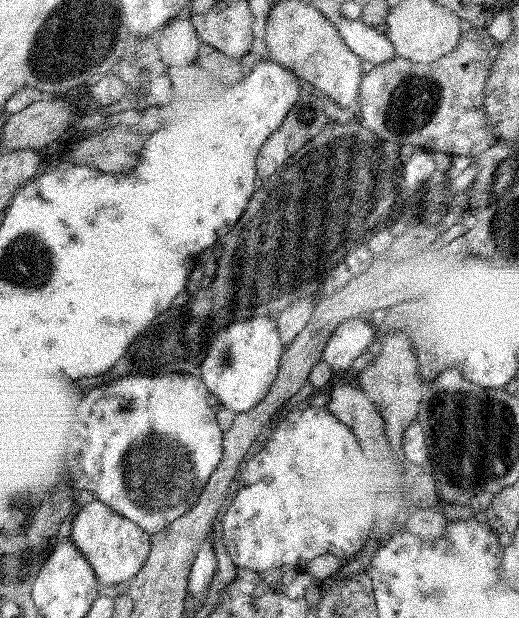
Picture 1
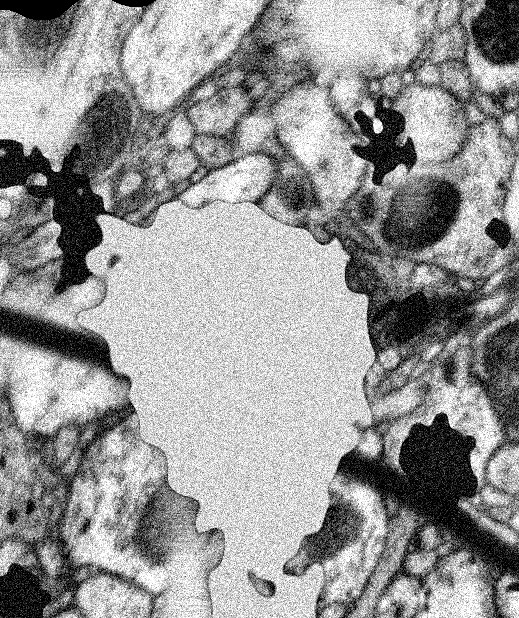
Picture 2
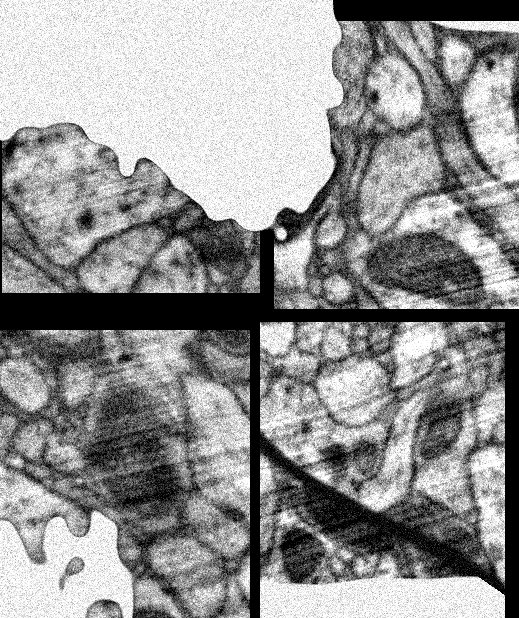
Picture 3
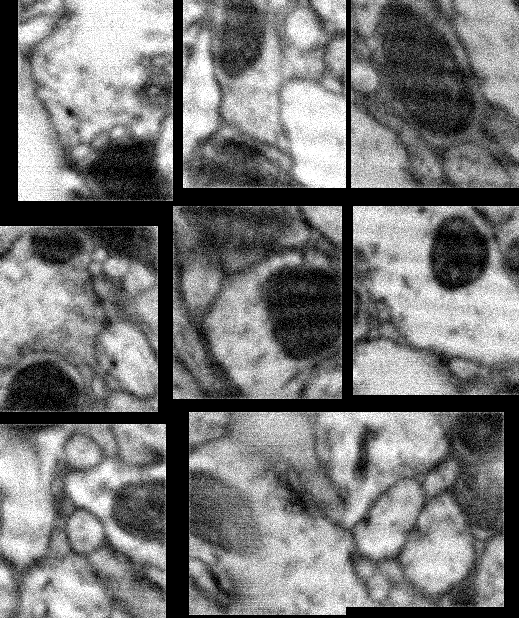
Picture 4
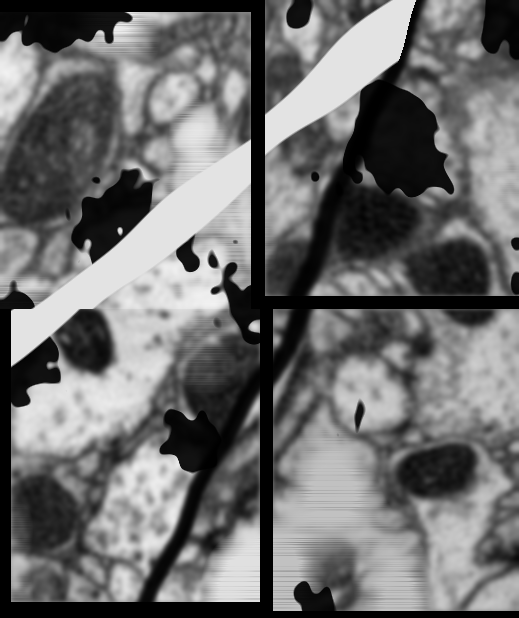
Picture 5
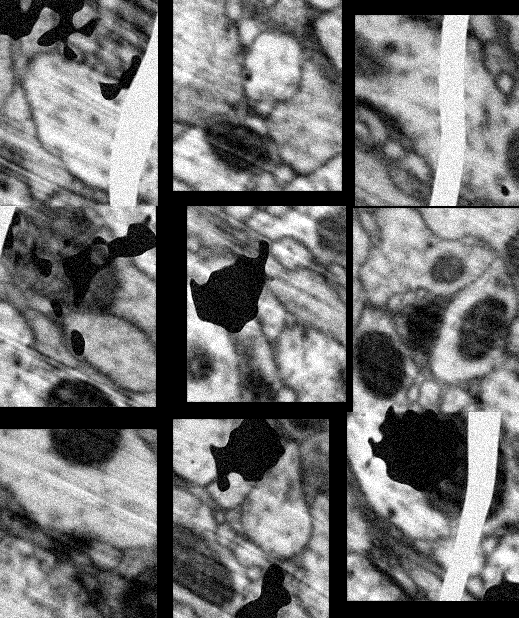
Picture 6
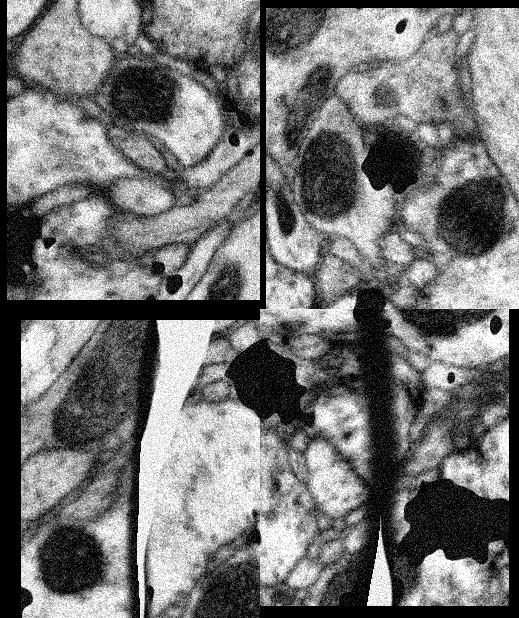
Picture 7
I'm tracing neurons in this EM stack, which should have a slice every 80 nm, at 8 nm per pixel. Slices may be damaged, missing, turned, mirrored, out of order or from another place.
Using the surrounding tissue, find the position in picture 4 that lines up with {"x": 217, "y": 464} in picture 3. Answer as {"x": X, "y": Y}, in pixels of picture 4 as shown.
{"x": 497, "y": 73}

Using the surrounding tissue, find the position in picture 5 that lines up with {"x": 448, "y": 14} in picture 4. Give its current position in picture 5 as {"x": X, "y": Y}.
{"x": 33, "y": 90}

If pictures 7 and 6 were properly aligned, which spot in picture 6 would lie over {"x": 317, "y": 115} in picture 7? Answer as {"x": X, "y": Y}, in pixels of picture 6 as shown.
{"x": 505, "y": 281}

